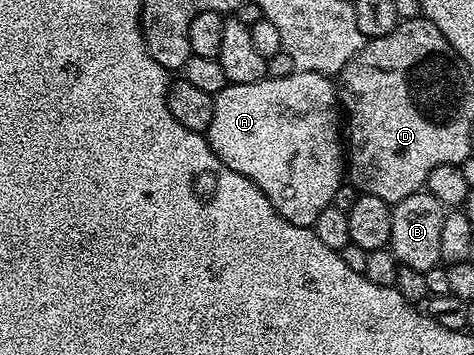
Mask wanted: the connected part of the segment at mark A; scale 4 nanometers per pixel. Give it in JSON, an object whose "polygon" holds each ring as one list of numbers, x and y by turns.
{"polygon":[[296,71,287,75,286,78,266,76,265,80,256,81,255,83,239,83,238,85,226,83,223,91,213,94,213,114,211,115,211,127,207,134,207,140,209,142,209,150,224,165,231,167,231,171,251,179,251,183,255,183,255,187,259,187,259,191,263,191,263,195,267,195,271,207,279,216,290,221,292,225,298,225,304,229,312,227,315,219,319,219,319,211,323,211,328,205,333,203,335,191,339,191,339,187,342,185,343,178,347,173,347,153,343,148,343,113,339,108,339,89,335,84,334,78,324,73]]}

